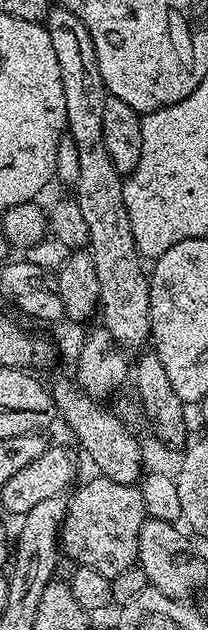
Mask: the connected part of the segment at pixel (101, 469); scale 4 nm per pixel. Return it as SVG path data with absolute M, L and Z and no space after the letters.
M58 379L52 383L54 406L66 418L72 434L78 438L80 446L86 450L88 458L94 462L99 476L108 481L116 481L120 485L135 486L144 474L142 468L142 447L134 435L126 432L126 427L110 411L105 411L97 400L88 397L73 382Z

